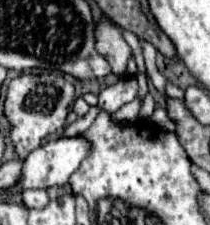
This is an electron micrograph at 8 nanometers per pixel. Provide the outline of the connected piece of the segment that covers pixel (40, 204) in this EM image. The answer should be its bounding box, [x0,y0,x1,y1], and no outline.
[23,190,49,208]

